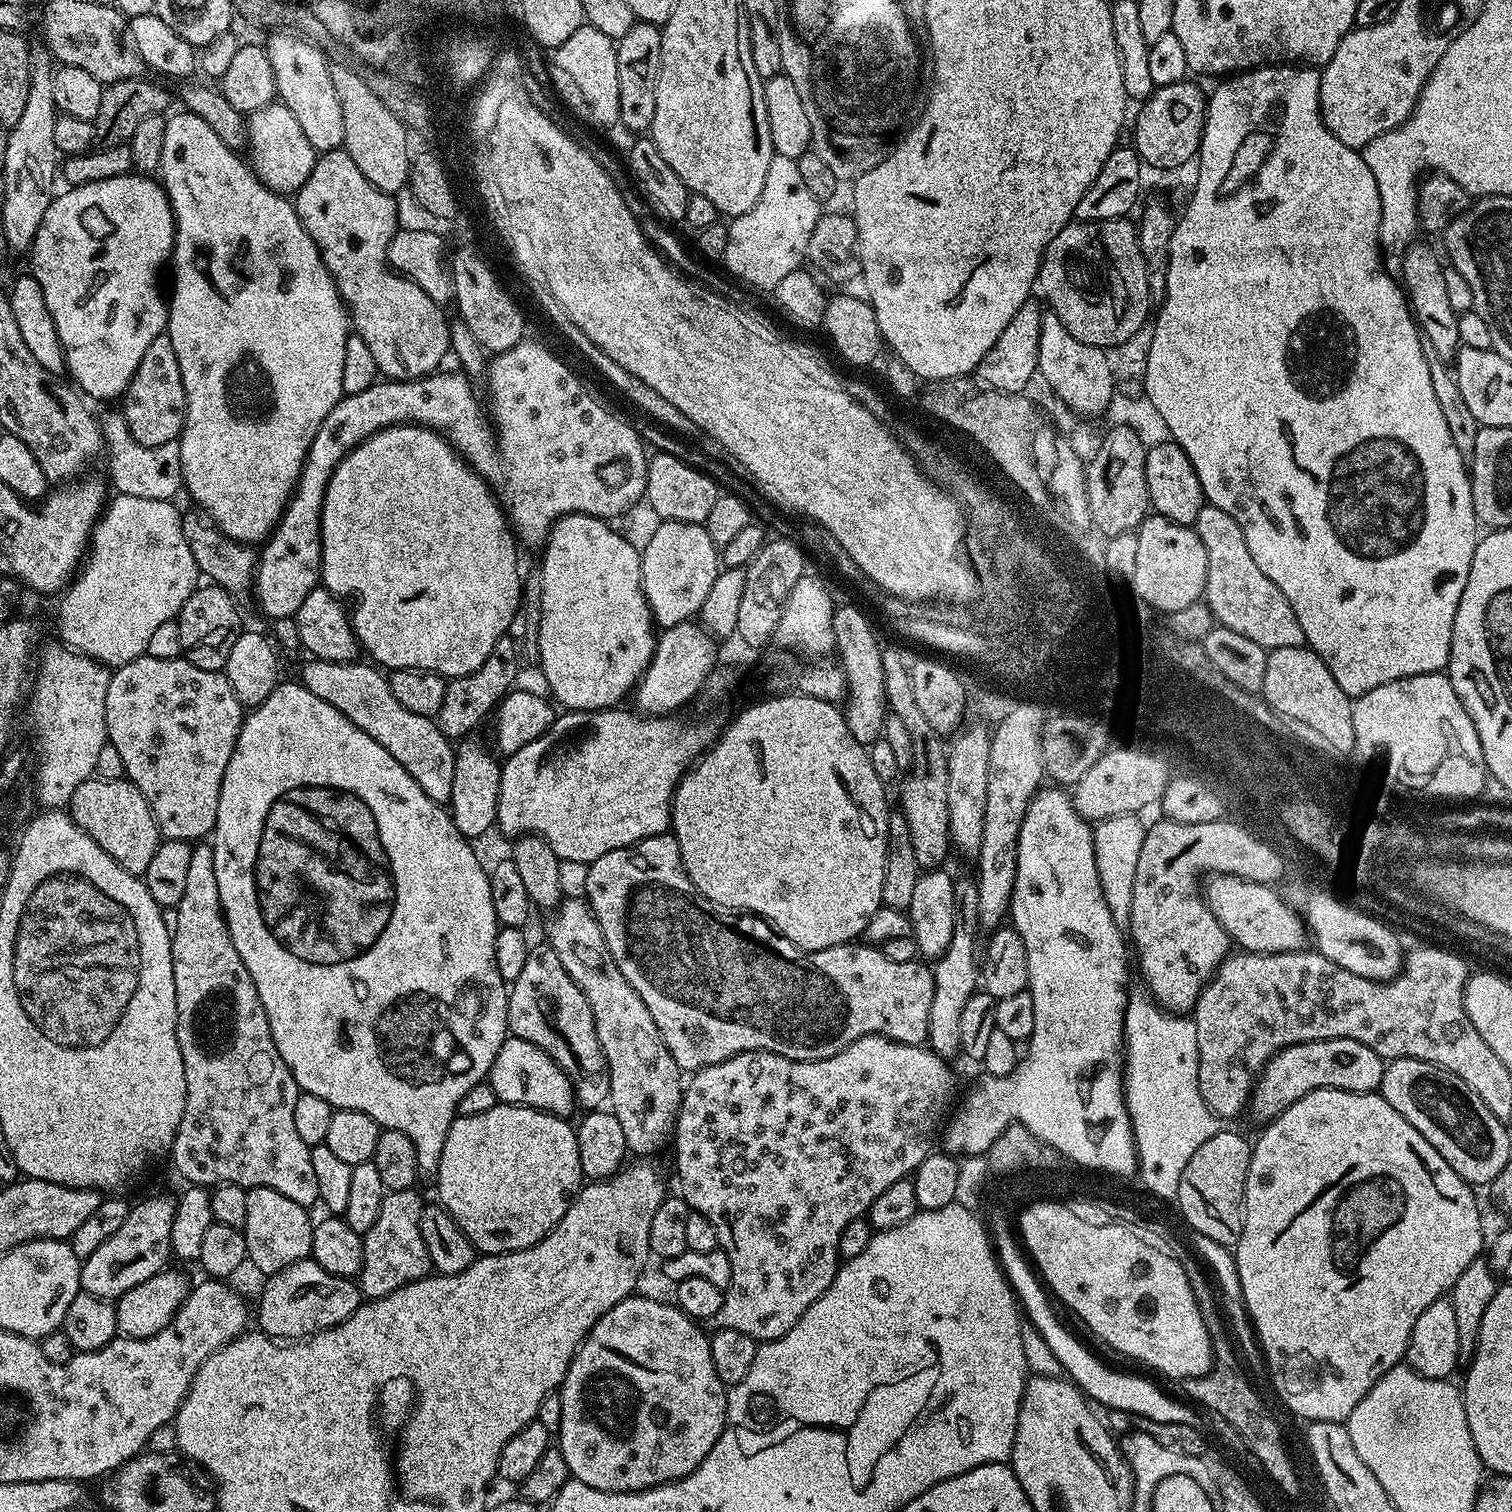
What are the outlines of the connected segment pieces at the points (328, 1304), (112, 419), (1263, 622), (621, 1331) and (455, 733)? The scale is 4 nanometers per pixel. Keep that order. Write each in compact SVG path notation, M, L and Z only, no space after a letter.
M311 1258L278 1270L263 1282L259 1331L265 1336L283 1338L288 1342L300 1342L333 1328L350 1318L350 1314L354 1314L354 1310L358 1310L362 1303L362 1293L355 1279L330 1274Z
M123 411L99 413L100 433L104 436L104 448L106 456L108 452L108 472L112 475L112 484L116 487L115 491L122 495L134 495L139 498L154 498L175 501L176 495L181 495L182 466L180 465L180 446L179 443L173 442L163 444L162 446L142 446L142 442L138 442L134 438L134 434L130 434L130 426L126 426L126 418Z
M1205 503L1202 510L1198 510L1198 518L1194 525L1198 538L1202 538L1202 546L1206 546L1206 586L1204 587L1203 599L1206 601L1209 610L1212 612L1215 623L1221 628L1234 630L1236 634L1243 634L1253 642L1258 642L1258 646L1267 648L1285 648L1294 646L1295 648L1305 647L1306 641L1302 634L1302 626L1298 626L1298 618L1282 590L1262 574L1262 569L1258 567L1258 562L1254 562L1254 557L1250 555L1250 549L1246 547L1246 538L1242 534L1242 526L1226 514L1218 506Z
M633 1294L628 1296L618 1306L614 1306L602 1318L594 1322L594 1326L588 1332L588 1337L582 1341L580 1348L574 1354L574 1358L568 1367L568 1373L563 1384L558 1389L558 1395L562 1402L562 1418L560 1419L560 1431L558 1433L558 1447L562 1458L566 1458L571 1479L581 1480L586 1486L603 1492L645 1492L648 1488L656 1488L660 1484L670 1484L674 1480L680 1480L689 1476L714 1450L714 1442L720 1440L724 1432L724 1425L728 1422L728 1393L729 1389L718 1378L718 1370L714 1370L714 1358L710 1354L711 1339L706 1335L697 1321L689 1318L675 1303L663 1304L660 1300L651 1300L648 1296Z
M506 635L496 643L496 648L482 662L478 670L465 676L451 677L446 683L446 698L442 698L442 710L434 718L440 725L442 734L453 742L463 741L471 737L472 732L484 719L489 719L490 713L499 705L500 701L513 691L516 671L520 664L516 661L516 644L511 635Z

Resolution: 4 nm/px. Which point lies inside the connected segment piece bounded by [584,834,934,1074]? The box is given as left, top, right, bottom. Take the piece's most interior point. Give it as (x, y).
(717, 982)

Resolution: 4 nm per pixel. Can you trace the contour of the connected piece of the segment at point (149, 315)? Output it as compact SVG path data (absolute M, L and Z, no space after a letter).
M129 174L102 178L98 182L86 182L69 187L68 192L57 195L50 202L42 222L38 226L36 236L32 240L30 255L32 255L31 275L35 276L38 286L42 286L42 298L46 298L46 310L50 310L50 318L54 318L54 330L64 348L64 363L67 375L72 375L75 387L85 397L93 396L96 400L112 400L123 397L128 389L128 383L134 378L138 370L138 362L142 362L142 354L150 350L150 342L154 338L165 335L168 327L168 304L166 296L160 293L160 267L165 267L166 261L171 257L172 246L176 243L176 219L172 216L172 207L168 201L168 194L159 183L156 184L151 175Z

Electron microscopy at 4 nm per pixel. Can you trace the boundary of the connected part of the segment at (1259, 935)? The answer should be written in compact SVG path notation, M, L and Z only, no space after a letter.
M1213 873L1204 882L1202 894L1208 908L1226 930L1229 939L1243 951L1286 953L1303 951L1308 943L1307 925L1299 911L1281 898L1271 885L1250 882L1234 875Z

